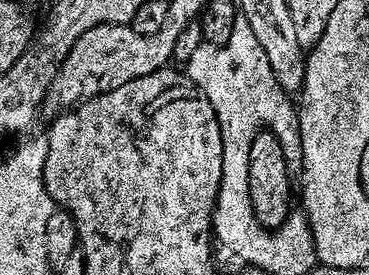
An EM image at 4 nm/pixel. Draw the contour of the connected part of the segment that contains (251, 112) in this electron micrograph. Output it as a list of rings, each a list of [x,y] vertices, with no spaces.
[[[238,16],[235,26],[232,28],[232,36],[228,37],[226,43],[215,45],[209,41],[203,41],[200,48],[192,56],[190,62],[185,63],[185,73],[194,81],[198,90],[209,100],[216,112],[216,120],[220,124],[220,136],[226,134],[226,144],[222,151],[226,153],[226,190],[218,190],[218,201],[214,204],[214,216],[212,219],[212,234],[216,239],[220,234],[222,237],[217,240],[221,242],[226,238],[222,246],[230,242],[225,248],[227,251],[234,246],[234,222],[242,226],[242,230],[258,230],[260,223],[254,226],[250,222],[252,206],[246,206],[246,194],[248,193],[248,152],[252,148],[252,140],[266,127],[274,123],[274,106],[278,106],[278,100],[288,100],[288,95],[282,85],[276,80],[274,73],[270,71],[268,56],[264,56],[264,48],[260,48],[252,28],[248,28],[248,20]]]

